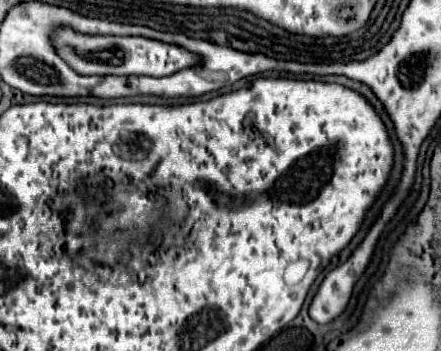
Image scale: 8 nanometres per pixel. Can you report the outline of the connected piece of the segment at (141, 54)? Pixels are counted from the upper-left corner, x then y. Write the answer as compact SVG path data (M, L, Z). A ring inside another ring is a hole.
M59 28L53 34L53 44L59 56L71 66L77 68L79 74L147 74L147 76L169 76L179 68L187 68L197 64L197 58L191 52L163 44L147 38L119 38L119 36L83 36L73 32L71 28Z

